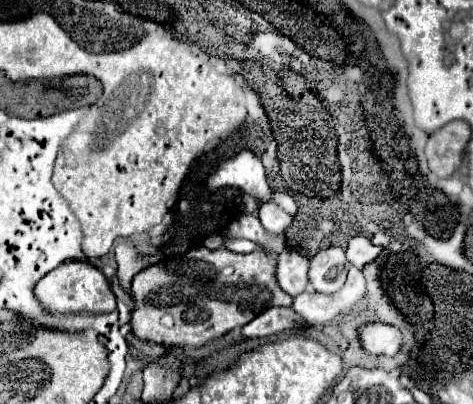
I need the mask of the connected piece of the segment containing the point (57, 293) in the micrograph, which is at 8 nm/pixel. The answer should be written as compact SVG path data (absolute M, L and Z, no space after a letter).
M70 261L60 267L70 267L70 269L56 267L54 271L44 275L34 285L34 295L46 313L52 313L52 315L68 315L68 313L100 315L100 313L110 313L116 309L116 299L114 299L114 293L110 291L108 279L96 265L88 265L84 261Z

